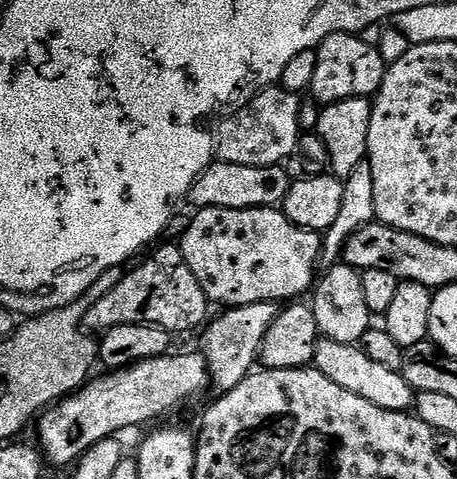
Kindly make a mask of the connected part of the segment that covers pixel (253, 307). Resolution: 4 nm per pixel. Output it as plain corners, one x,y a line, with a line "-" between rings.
270,301
233,305
225,308
221,317
213,316
203,326
204,338
201,339
198,349
208,364
208,376
213,390
216,388
220,393
228,393
257,368
266,331
274,323
277,312
277,306

